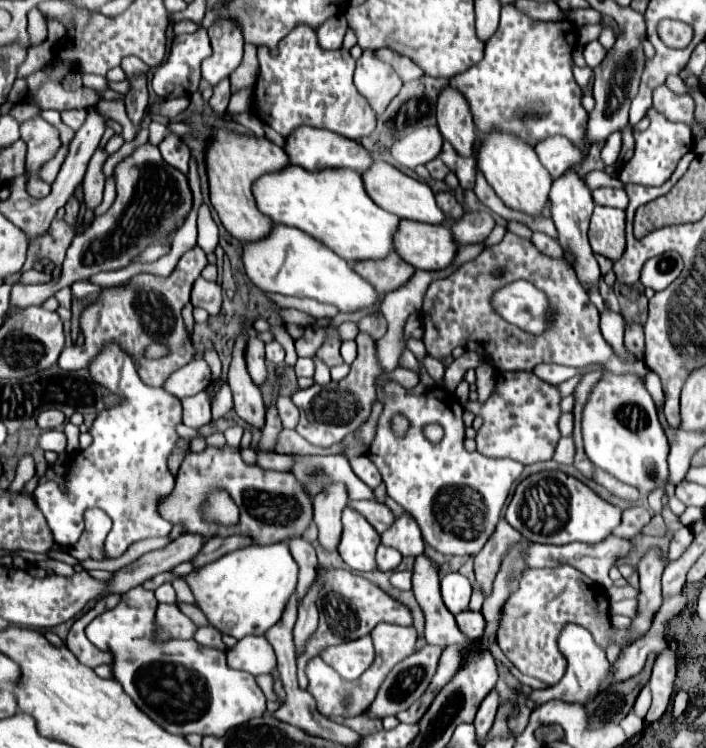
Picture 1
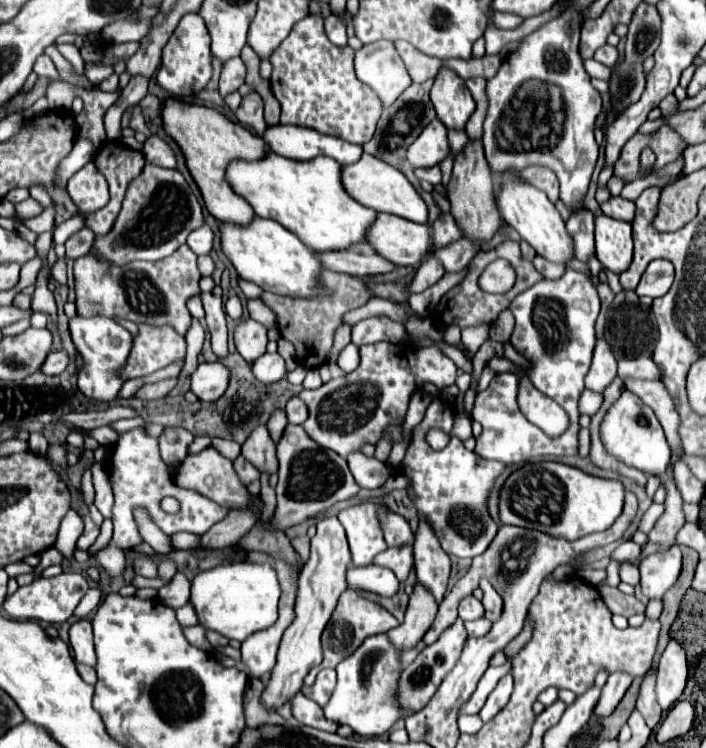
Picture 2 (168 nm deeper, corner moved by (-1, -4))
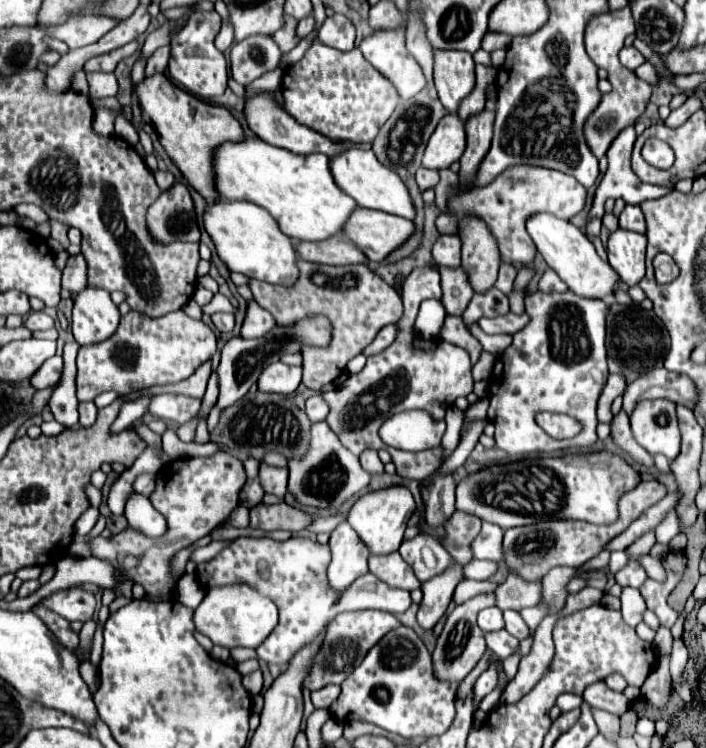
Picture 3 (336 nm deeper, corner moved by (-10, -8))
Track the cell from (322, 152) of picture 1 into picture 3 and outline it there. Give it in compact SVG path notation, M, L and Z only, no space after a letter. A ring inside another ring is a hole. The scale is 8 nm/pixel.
M261 93L253 99L247 99L245 103L245 115L247 115L247 123L251 127L251 131L261 137L265 143L269 145L275 145L275 147L281 147L281 149L287 149L291 153L297 153L297 155L311 155L311 153L325 153L329 157L337 157L341 153L345 153L347 149L355 147L351 143L335 143L335 141L329 141L327 137L311 131L309 127L303 127L301 123L297 123L291 115L285 113L285 109L281 109L279 105L275 105L273 97L267 95L267 93Z

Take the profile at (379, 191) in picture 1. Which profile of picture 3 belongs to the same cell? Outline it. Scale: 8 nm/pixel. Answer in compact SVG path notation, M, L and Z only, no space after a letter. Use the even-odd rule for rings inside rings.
M351 149L351 151L345 151L337 157L333 157L331 173L333 173L333 179L339 185L339 189L343 189L347 195L351 195L359 203L359 207L385 211L385 213L399 215L399 217L405 217L411 221L415 219L415 205L407 191L407 185L403 183L403 179L399 179L399 175L395 175L395 171L391 171L389 167L383 167L377 161L373 151Z

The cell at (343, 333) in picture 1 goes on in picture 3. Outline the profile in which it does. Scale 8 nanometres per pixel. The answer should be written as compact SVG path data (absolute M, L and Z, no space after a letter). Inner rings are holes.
M387 325L387 327L383 327L383 329L377 333L377 337L365 347L363 353L365 353L367 357L381 353L385 347L389 347L389 345L397 339L397 333L399 333L399 327L397 327L397 325Z

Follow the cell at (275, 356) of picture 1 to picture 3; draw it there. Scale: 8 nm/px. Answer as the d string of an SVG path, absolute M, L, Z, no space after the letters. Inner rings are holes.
M271 363L259 375L259 391L263 393L293 393L301 383L301 367L291 367L285 363Z

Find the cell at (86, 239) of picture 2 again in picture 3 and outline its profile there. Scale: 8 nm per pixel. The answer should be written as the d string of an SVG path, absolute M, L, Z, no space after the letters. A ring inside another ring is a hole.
M81 253L69 257L67 267L63 269L63 283L61 285L69 291L81 291L83 287L87 287L87 263Z

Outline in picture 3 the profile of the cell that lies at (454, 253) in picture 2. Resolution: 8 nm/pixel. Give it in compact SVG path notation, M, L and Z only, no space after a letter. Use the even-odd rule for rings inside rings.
M437 267L441 273L441 287L443 287L443 305L449 315L461 315L467 303L473 297L473 289L469 287L467 271L461 267Z

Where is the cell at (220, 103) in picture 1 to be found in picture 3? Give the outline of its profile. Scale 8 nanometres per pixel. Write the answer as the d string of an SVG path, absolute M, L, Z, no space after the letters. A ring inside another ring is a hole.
M253 35L231 47L231 77L243 87L279 65L281 51L267 35Z

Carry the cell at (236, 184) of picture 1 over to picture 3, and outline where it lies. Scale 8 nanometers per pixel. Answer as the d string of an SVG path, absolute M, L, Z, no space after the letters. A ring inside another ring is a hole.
M153 75L143 79L137 87L137 97L141 103L143 119L149 121L159 133L161 145L173 163L181 169L189 185L211 205L221 195L215 187L215 149L223 143L241 143L245 141L245 133L241 123L225 109L217 105L209 105L191 93L173 85L165 75Z

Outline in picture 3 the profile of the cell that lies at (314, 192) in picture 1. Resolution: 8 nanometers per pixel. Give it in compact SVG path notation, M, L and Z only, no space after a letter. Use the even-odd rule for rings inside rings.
M249 137L243 143L225 143L215 153L215 175L217 175L217 189L227 201L251 201L263 209L267 209L273 219L279 223L281 231L295 239L295 241L323 241L331 235L343 231L347 219L353 215L359 205L355 199L345 195L331 175L331 159L327 155L295 155L291 151L283 151L269 143L263 143L259 137Z

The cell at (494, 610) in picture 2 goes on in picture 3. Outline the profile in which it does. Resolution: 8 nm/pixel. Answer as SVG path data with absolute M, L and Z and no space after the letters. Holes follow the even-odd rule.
M507 609L507 611L503 611L503 617L505 617L505 629L507 629L513 637L525 639L525 637L529 635L529 627L525 625L525 621L521 619L521 615L519 615L517 611Z

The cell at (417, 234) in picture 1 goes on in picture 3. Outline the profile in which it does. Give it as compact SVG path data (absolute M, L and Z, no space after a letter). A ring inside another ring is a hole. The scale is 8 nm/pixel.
M359 207L349 217L343 233L367 255L369 261L381 263L415 233L415 225L397 215Z

